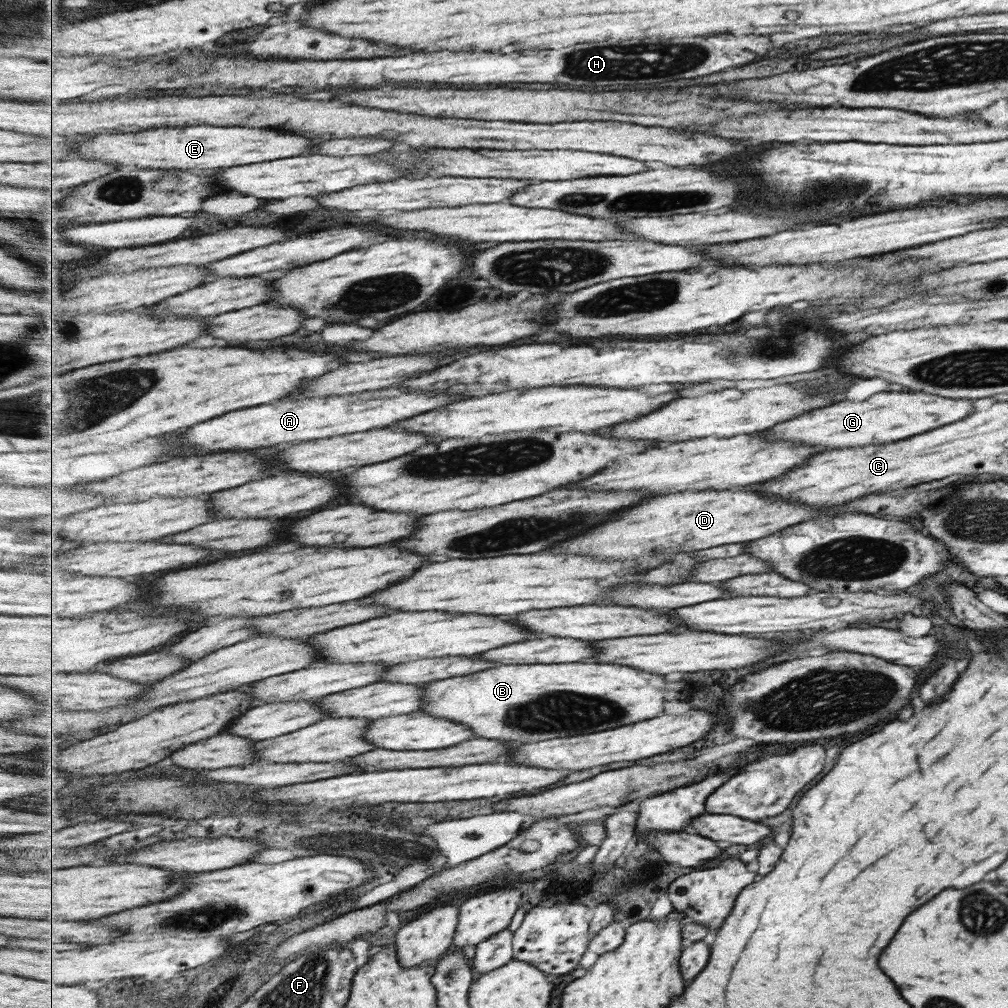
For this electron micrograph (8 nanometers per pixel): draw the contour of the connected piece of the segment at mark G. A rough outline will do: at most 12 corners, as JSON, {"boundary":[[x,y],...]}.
{"boundary":[[879,392],[763,432],[813,446],[887,444],[973,412],[971,399]]}

